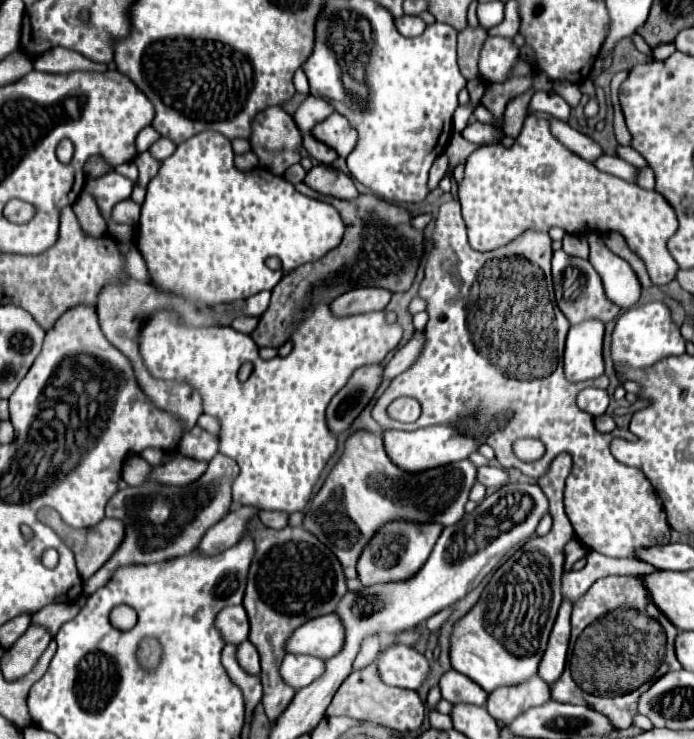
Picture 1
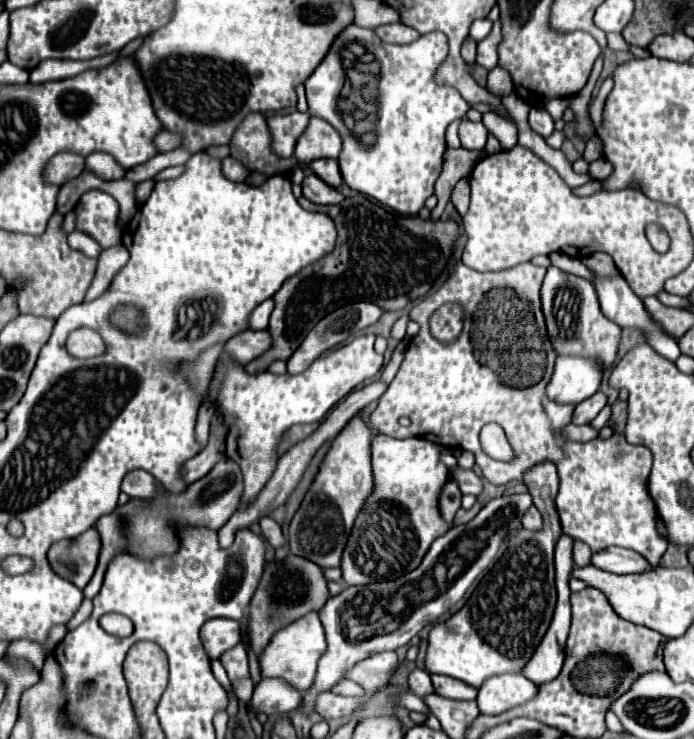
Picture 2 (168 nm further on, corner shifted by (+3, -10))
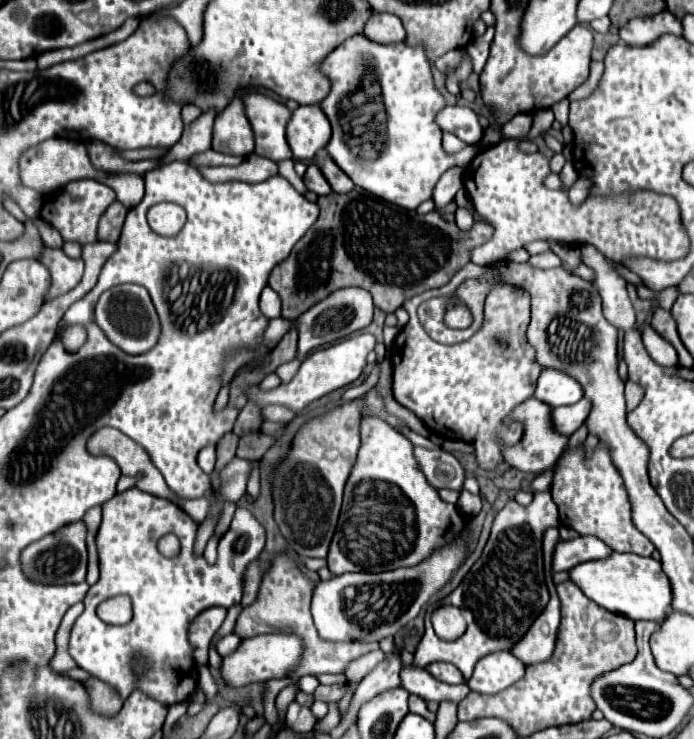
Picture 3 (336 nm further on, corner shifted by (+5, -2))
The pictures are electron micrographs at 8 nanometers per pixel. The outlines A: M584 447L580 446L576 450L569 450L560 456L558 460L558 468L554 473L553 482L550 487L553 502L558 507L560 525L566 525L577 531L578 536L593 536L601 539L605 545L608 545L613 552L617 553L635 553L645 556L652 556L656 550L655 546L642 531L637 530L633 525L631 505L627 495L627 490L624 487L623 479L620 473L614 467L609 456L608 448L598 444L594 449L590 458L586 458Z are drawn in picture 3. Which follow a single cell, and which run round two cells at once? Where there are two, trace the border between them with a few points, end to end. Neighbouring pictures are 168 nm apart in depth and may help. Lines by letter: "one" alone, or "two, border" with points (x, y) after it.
A: one

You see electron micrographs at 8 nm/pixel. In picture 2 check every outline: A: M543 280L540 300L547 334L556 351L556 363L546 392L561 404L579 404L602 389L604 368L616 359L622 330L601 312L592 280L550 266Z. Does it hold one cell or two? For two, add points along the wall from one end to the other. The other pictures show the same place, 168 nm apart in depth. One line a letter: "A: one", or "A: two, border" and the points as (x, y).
A: two, border (557, 355), (583, 354), (588, 357), (594, 357), (604, 367)

